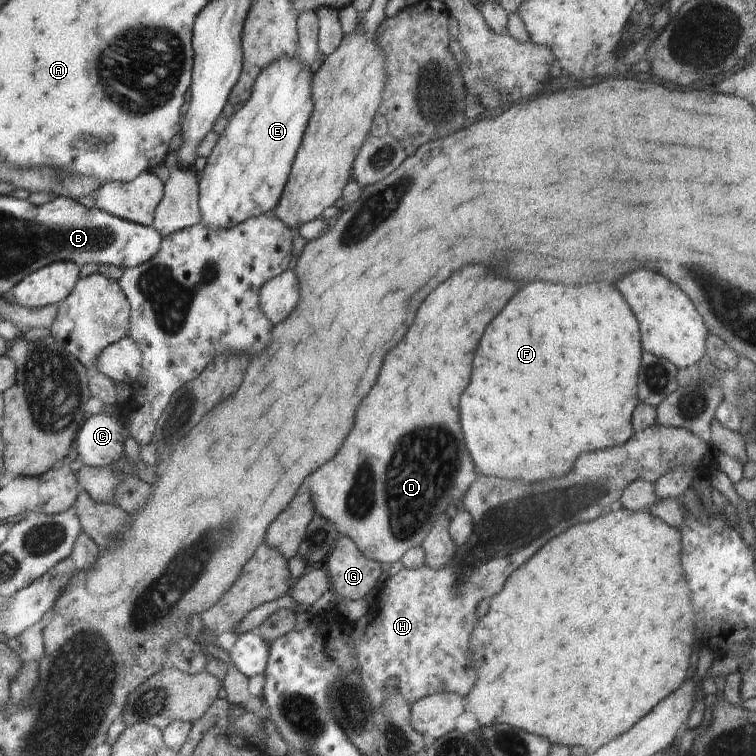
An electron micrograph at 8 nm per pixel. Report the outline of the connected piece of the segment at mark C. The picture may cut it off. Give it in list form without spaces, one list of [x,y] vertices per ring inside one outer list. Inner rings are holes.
[[[110,414],[90,416],[78,434],[73,456],[90,467],[112,465],[124,453],[123,430],[122,424]]]

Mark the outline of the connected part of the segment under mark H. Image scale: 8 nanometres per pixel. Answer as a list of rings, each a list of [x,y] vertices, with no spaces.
[[[657,422],[647,427],[645,430],[634,431],[633,436],[622,446],[610,447],[607,450],[596,450],[596,452],[584,452],[578,456],[576,460],[576,466],[572,470],[574,476],[568,474],[568,478],[554,478],[554,480],[544,480],[544,482],[534,482],[534,484],[526,484],[526,482],[508,482],[508,480],[500,480],[500,478],[492,478],[492,476],[478,476],[474,480],[470,487],[466,490],[463,495],[464,506],[466,511],[470,514],[472,520],[472,533],[470,534],[469,540],[465,542],[463,546],[457,548],[454,552],[454,557],[445,565],[442,569],[434,569],[430,566],[423,565],[416,569],[402,568],[398,574],[390,576],[384,586],[378,589],[379,591],[375,594],[375,601],[370,606],[370,613],[374,616],[374,620],[370,620],[366,624],[366,630],[364,630],[364,636],[356,643],[355,650],[357,651],[357,665],[360,669],[359,678],[361,679],[363,688],[366,690],[367,698],[369,702],[372,703],[376,710],[379,710],[379,706],[387,702],[389,696],[389,690],[387,687],[390,684],[391,679],[396,679],[398,686],[397,690],[400,695],[412,706],[414,702],[417,702],[420,698],[426,697],[430,694],[435,693],[455,693],[462,698],[470,693],[470,690],[475,684],[475,673],[473,669],[469,666],[469,648],[468,648],[468,636],[470,632],[474,629],[475,623],[478,620],[476,614],[476,607],[478,603],[484,598],[491,598],[495,596],[498,592],[502,591],[504,587],[506,578],[512,570],[516,570],[520,564],[524,564],[532,554],[536,554],[536,550],[550,538],[554,538],[556,534],[568,530],[572,524],[576,522],[586,522],[586,518],[598,518],[598,516],[607,514],[612,508],[614,502],[619,501],[622,492],[629,486],[633,481],[641,479],[650,483],[656,483],[664,474],[668,471],[674,469],[675,467],[688,467],[695,471],[695,476],[698,478],[700,473],[698,472],[704,466],[702,462],[702,456],[708,450],[710,450],[711,444],[703,442],[700,438],[691,434],[688,430],[682,429],[681,427],[667,427]]]

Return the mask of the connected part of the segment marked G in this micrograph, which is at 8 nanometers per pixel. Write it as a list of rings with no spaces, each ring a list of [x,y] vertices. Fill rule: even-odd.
[[[339,536],[327,557],[330,590],[344,600],[367,597],[382,573],[381,563],[367,559],[347,537]]]

